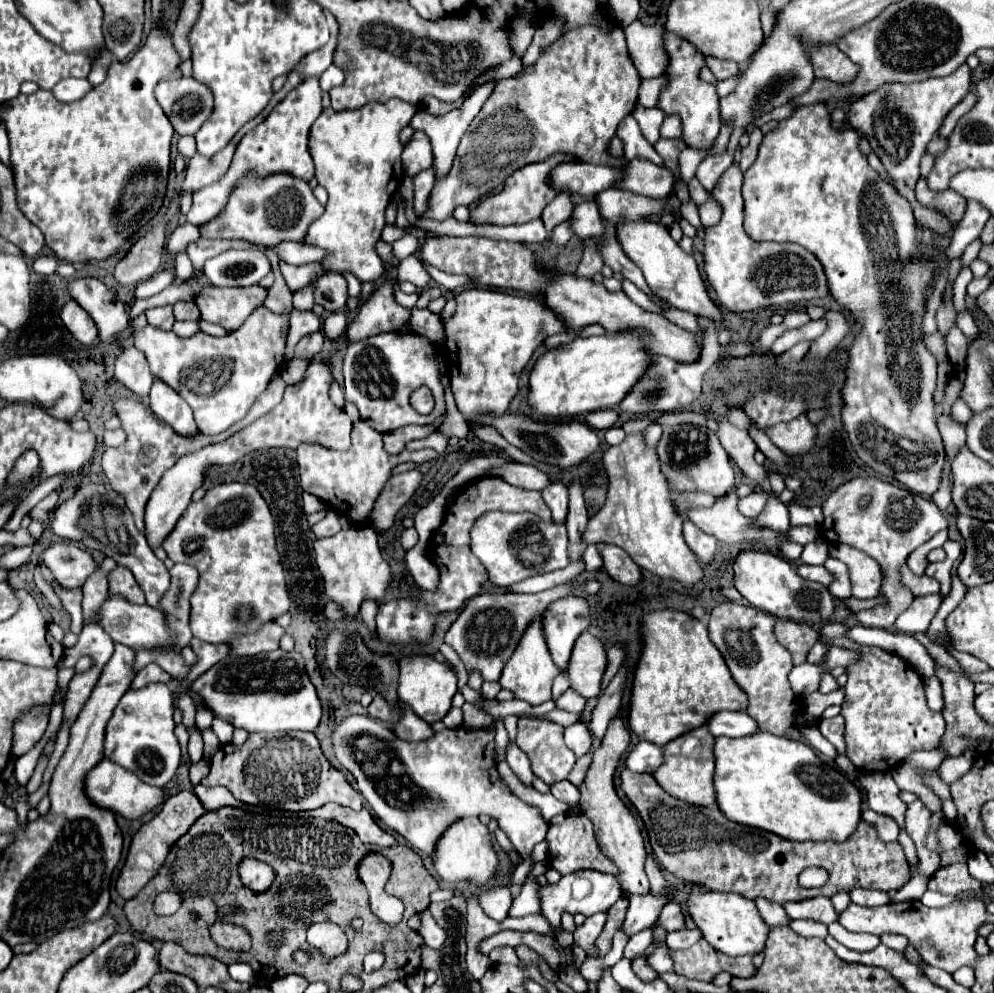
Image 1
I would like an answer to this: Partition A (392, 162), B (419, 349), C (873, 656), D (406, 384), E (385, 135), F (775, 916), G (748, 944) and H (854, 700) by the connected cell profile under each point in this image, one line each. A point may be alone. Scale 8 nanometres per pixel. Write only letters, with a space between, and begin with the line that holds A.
A E
B D
C H
F
G

